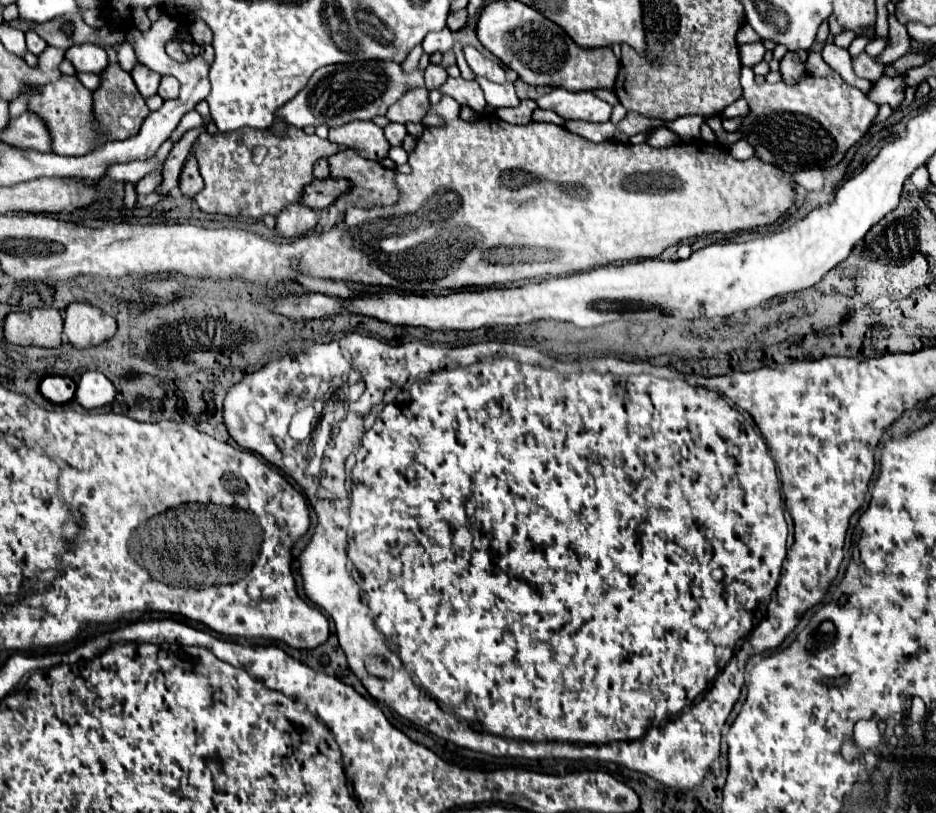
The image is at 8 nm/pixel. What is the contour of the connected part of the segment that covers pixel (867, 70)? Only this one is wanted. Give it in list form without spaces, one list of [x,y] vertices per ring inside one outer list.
[[[866,52],[852,58],[852,66],[854,66],[854,74],[858,78],[866,78],[870,82],[880,80],[884,76],[884,68],[886,68],[886,64],[878,62],[874,56],[868,56]]]

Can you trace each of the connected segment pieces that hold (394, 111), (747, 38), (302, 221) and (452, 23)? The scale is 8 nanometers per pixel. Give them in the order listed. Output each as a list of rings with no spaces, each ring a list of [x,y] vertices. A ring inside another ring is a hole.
[[[416,88],[406,92],[396,104],[392,104],[386,112],[386,118],[390,122],[422,122],[422,118],[428,114],[430,102],[428,102],[428,90]]]
[[[744,24],[744,26],[738,30],[736,40],[738,40],[738,44],[746,44],[746,42],[760,42],[762,38],[760,38],[758,32],[754,32],[748,24]]]
[[[300,202],[288,204],[276,220],[276,232],[282,238],[292,238],[292,236],[302,236],[310,230],[316,228],[320,220],[320,212],[314,208],[304,208]]]
[[[458,10],[458,12],[450,12],[450,16],[448,16],[448,28],[452,30],[452,32],[458,32],[458,30],[462,30],[464,28],[464,24],[466,24],[466,10]]]

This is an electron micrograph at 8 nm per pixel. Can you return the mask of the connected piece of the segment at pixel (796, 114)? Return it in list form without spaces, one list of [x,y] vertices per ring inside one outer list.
[[[742,68],[742,88],[750,112],[738,130],[762,162],[778,166],[786,176],[798,170],[836,166],[846,150],[868,132],[878,114],[876,104],[866,102],[866,94],[846,84],[836,72],[822,78],[804,74],[796,84],[758,84],[752,68]]]

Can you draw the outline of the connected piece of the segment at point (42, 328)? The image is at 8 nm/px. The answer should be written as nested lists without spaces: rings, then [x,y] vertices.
[[[56,308],[10,312],[4,322],[4,338],[20,346],[56,348],[62,344],[62,324],[62,312]]]

